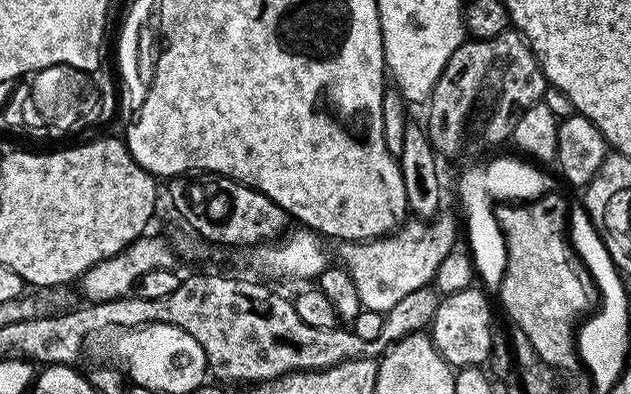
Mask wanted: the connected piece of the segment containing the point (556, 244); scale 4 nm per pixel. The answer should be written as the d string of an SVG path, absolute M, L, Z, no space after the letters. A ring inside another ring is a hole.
M560 193L523 205L496 207L496 220L508 243L508 264L498 298L504 302L514 326L522 329L530 345L538 349L538 357L561 369L577 366L578 320L589 310L588 298L594 295L590 276L572 249L569 218L569 204L564 204Z

